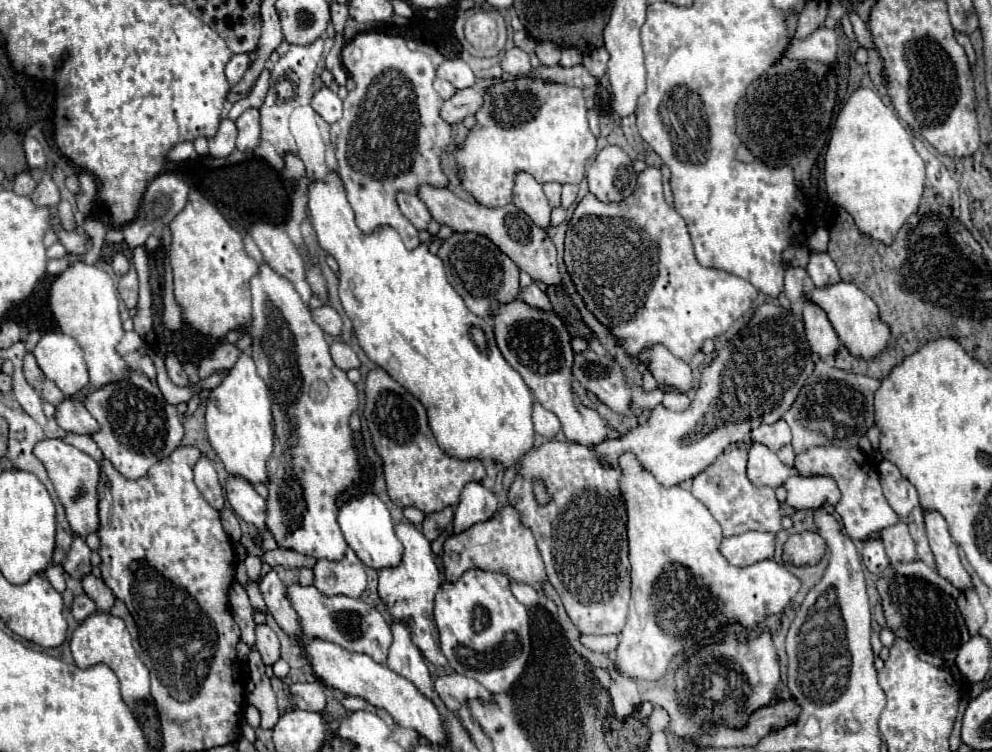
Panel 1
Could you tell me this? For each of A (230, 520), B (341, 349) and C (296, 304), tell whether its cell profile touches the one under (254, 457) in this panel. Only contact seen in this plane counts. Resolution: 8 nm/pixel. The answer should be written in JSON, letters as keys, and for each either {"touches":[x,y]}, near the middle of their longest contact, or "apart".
{"A":"apart","B":"apart","C":{"touches":[270,412]}}

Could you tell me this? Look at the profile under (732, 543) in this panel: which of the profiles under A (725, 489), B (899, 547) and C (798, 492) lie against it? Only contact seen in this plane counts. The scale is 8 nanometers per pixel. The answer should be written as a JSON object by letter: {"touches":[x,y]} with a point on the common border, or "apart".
{"A":{"touches":[750,531]},"B":"apart","C":"apart"}

